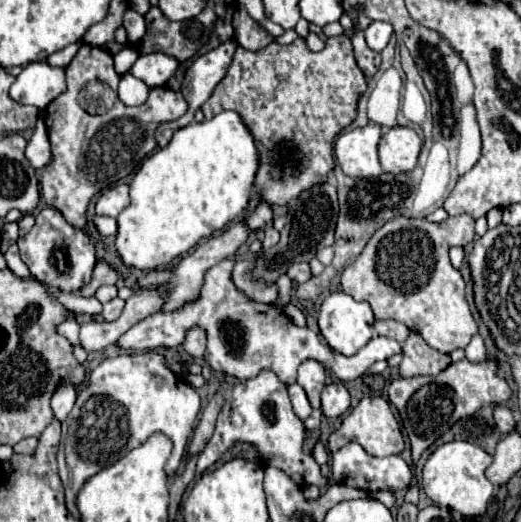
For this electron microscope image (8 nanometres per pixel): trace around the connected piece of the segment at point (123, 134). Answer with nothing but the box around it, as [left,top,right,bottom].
[41,41,187,229]

